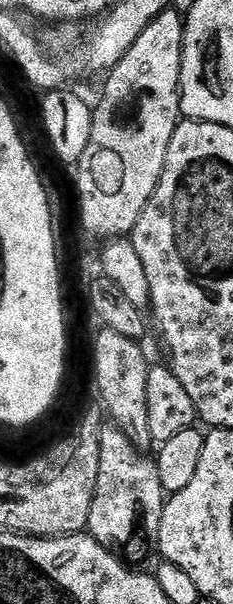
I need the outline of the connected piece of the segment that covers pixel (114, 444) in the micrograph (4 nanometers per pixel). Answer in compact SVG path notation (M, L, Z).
M116 426L104 427L99 433L99 457L101 466L97 470L97 490L93 494L93 510L89 510L89 522L86 531L98 544L114 545L114 540L123 547L121 556L128 565L143 566L157 548L153 543L158 541L161 514L165 503L165 493L161 486L161 478L157 474L157 466L150 455L144 454L140 448Z

